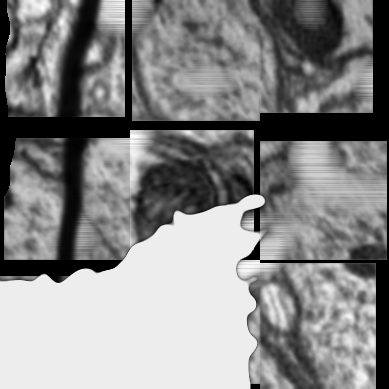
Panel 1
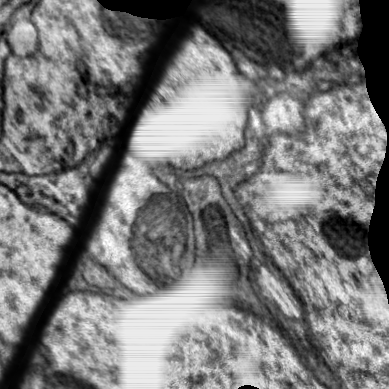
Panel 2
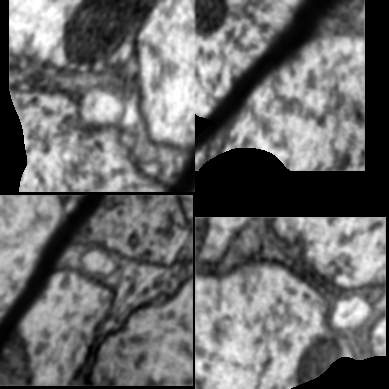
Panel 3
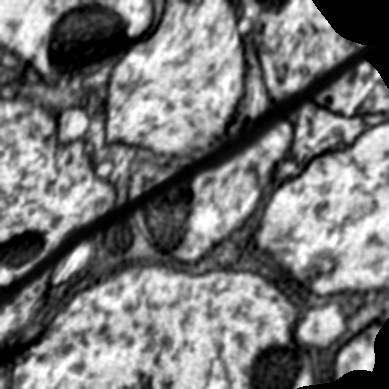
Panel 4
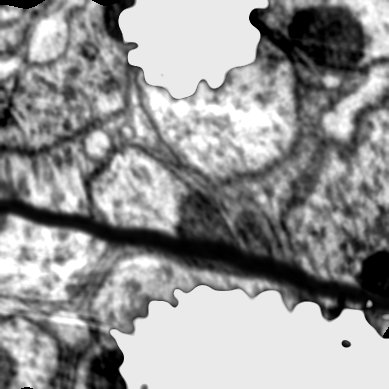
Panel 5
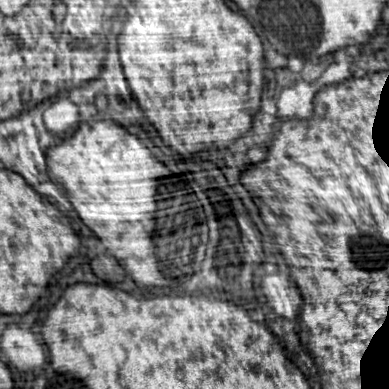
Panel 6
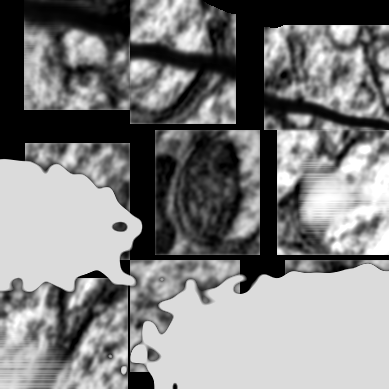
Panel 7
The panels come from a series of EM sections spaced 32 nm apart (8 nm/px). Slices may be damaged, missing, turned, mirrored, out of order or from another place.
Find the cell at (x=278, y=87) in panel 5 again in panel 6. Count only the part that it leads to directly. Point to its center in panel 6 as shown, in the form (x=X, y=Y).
(x=200, y=73)

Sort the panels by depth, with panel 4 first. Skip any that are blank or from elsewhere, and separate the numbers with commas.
4, 3, 2, 7, 6, 1, 5

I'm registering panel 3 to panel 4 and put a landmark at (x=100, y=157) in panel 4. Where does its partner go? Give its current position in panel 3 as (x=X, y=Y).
(x=146, y=154)

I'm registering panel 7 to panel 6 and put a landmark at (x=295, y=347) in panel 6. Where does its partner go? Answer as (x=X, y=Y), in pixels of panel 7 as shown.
(x=61, y=346)

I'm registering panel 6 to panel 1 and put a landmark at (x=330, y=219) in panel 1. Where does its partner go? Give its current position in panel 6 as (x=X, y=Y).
(x=318, y=191)

